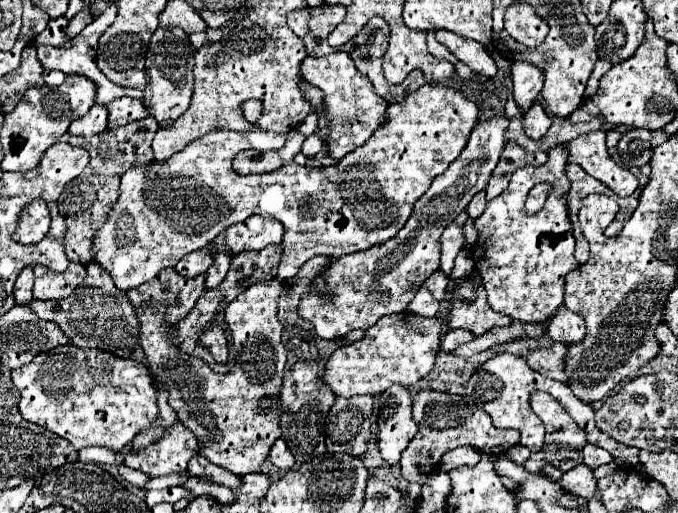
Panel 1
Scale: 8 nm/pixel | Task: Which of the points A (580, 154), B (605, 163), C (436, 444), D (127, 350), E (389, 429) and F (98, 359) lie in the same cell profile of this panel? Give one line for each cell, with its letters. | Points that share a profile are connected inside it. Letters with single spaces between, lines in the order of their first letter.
A B
C
D
E
F

